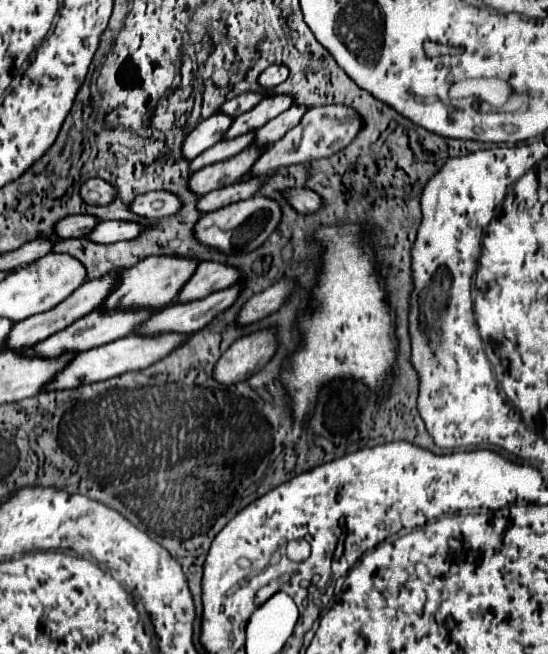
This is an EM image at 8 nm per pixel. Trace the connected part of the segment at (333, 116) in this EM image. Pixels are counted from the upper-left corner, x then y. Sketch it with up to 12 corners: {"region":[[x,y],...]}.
{"region":[[349,105],[313,107],[249,175],[331,157],[361,131]]}

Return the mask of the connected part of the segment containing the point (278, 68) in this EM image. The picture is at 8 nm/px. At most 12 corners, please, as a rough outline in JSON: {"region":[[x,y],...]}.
{"region":[[271,65],[259,75],[263,89],[275,89],[289,75],[287,65]]}

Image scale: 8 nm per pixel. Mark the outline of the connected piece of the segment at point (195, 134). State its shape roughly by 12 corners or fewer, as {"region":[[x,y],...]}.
{"region":[[215,113],[185,139],[183,155],[195,159],[227,133],[235,117]]}

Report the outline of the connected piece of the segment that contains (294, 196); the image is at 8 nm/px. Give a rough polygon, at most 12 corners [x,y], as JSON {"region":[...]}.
{"region":[[291,189],[287,199],[299,213],[323,209],[323,197],[311,189]]}

